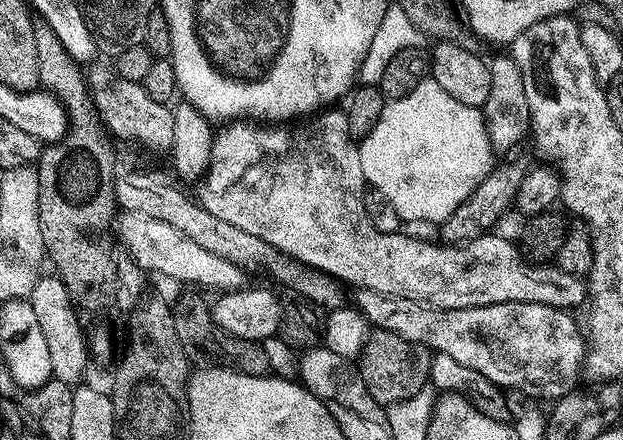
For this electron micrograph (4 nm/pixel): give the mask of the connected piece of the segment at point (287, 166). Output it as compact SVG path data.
M324 109L315 117L301 122L299 125L257 125L252 121L234 121L222 131L215 132L212 141L212 156L208 162L208 174L203 182L202 195L199 202L204 204L206 210L214 213L214 217L222 217L222 221L230 221L230 225L238 225L238 229L246 229L246 233L254 233L254 237L262 237L270 245L274 245L280 251L287 252L293 259L335 279L342 279L346 283L353 283L356 289L372 291L376 295L393 295L403 299L419 299L426 301L429 307L446 309L470 309L471 307L485 307L495 303L541 303L551 307L565 309L579 308L586 299L586 283L581 276L562 273L555 265L533 265L524 258L519 246L508 239L503 239L497 233L479 235L471 239L469 243L459 245L445 245L443 242L427 243L424 239L415 239L412 235L404 235L400 231L383 231L374 225L374 221L368 216L366 202L366 180L362 173L362 157L357 140L350 133L350 121L348 112L344 109Z

